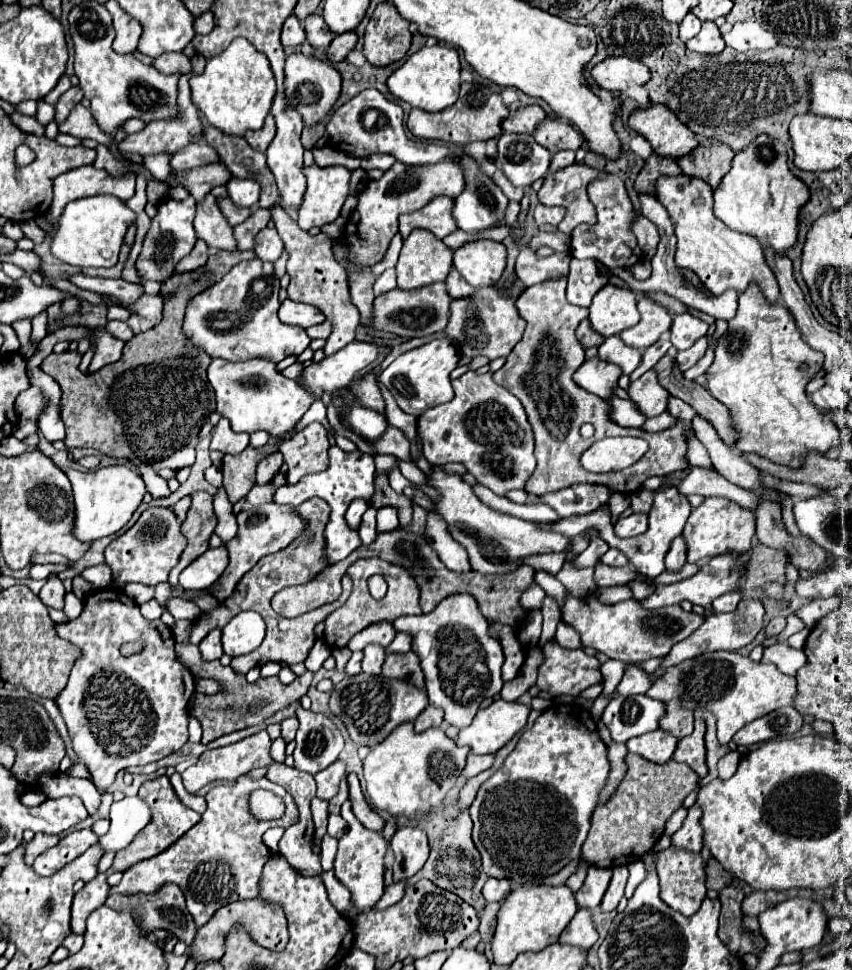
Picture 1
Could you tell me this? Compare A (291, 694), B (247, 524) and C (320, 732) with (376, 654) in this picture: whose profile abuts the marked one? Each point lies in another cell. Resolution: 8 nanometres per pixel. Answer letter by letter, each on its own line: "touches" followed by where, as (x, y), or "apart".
A: apart
B: apart
C: apart

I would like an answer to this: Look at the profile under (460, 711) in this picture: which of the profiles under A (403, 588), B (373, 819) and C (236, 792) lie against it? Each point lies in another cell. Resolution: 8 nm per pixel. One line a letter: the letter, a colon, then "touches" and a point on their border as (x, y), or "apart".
A: touches (407, 615)
B: apart
C: apart

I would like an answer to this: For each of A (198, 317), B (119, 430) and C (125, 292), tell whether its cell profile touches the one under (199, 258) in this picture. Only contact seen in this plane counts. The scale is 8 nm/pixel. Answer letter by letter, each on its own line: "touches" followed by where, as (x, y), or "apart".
A: apart
B: touches (194, 270)
C: apart

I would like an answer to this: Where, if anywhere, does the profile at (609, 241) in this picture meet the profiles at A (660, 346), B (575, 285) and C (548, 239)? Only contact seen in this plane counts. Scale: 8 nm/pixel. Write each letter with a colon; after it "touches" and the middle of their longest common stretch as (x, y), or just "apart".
A: apart
B: touches (585, 258)
C: touches (569, 242)

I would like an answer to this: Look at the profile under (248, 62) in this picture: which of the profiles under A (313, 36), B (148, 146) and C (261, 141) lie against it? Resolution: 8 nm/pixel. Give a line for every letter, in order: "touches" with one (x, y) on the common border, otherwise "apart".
A: apart
B: touches (190, 86)
C: touches (258, 128)

